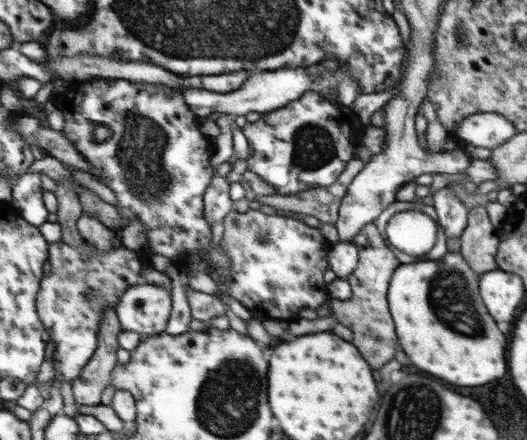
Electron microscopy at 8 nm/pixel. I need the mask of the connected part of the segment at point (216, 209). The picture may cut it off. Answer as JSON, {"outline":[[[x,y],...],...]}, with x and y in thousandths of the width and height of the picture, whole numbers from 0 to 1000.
{"outline":[[[406,393],[406,405],[398,411],[395,427],[387,434],[385,480],[387,495],[406,509],[423,505],[429,489],[440,480],[440,455],[433,443],[436,416],[414,393]]]}

